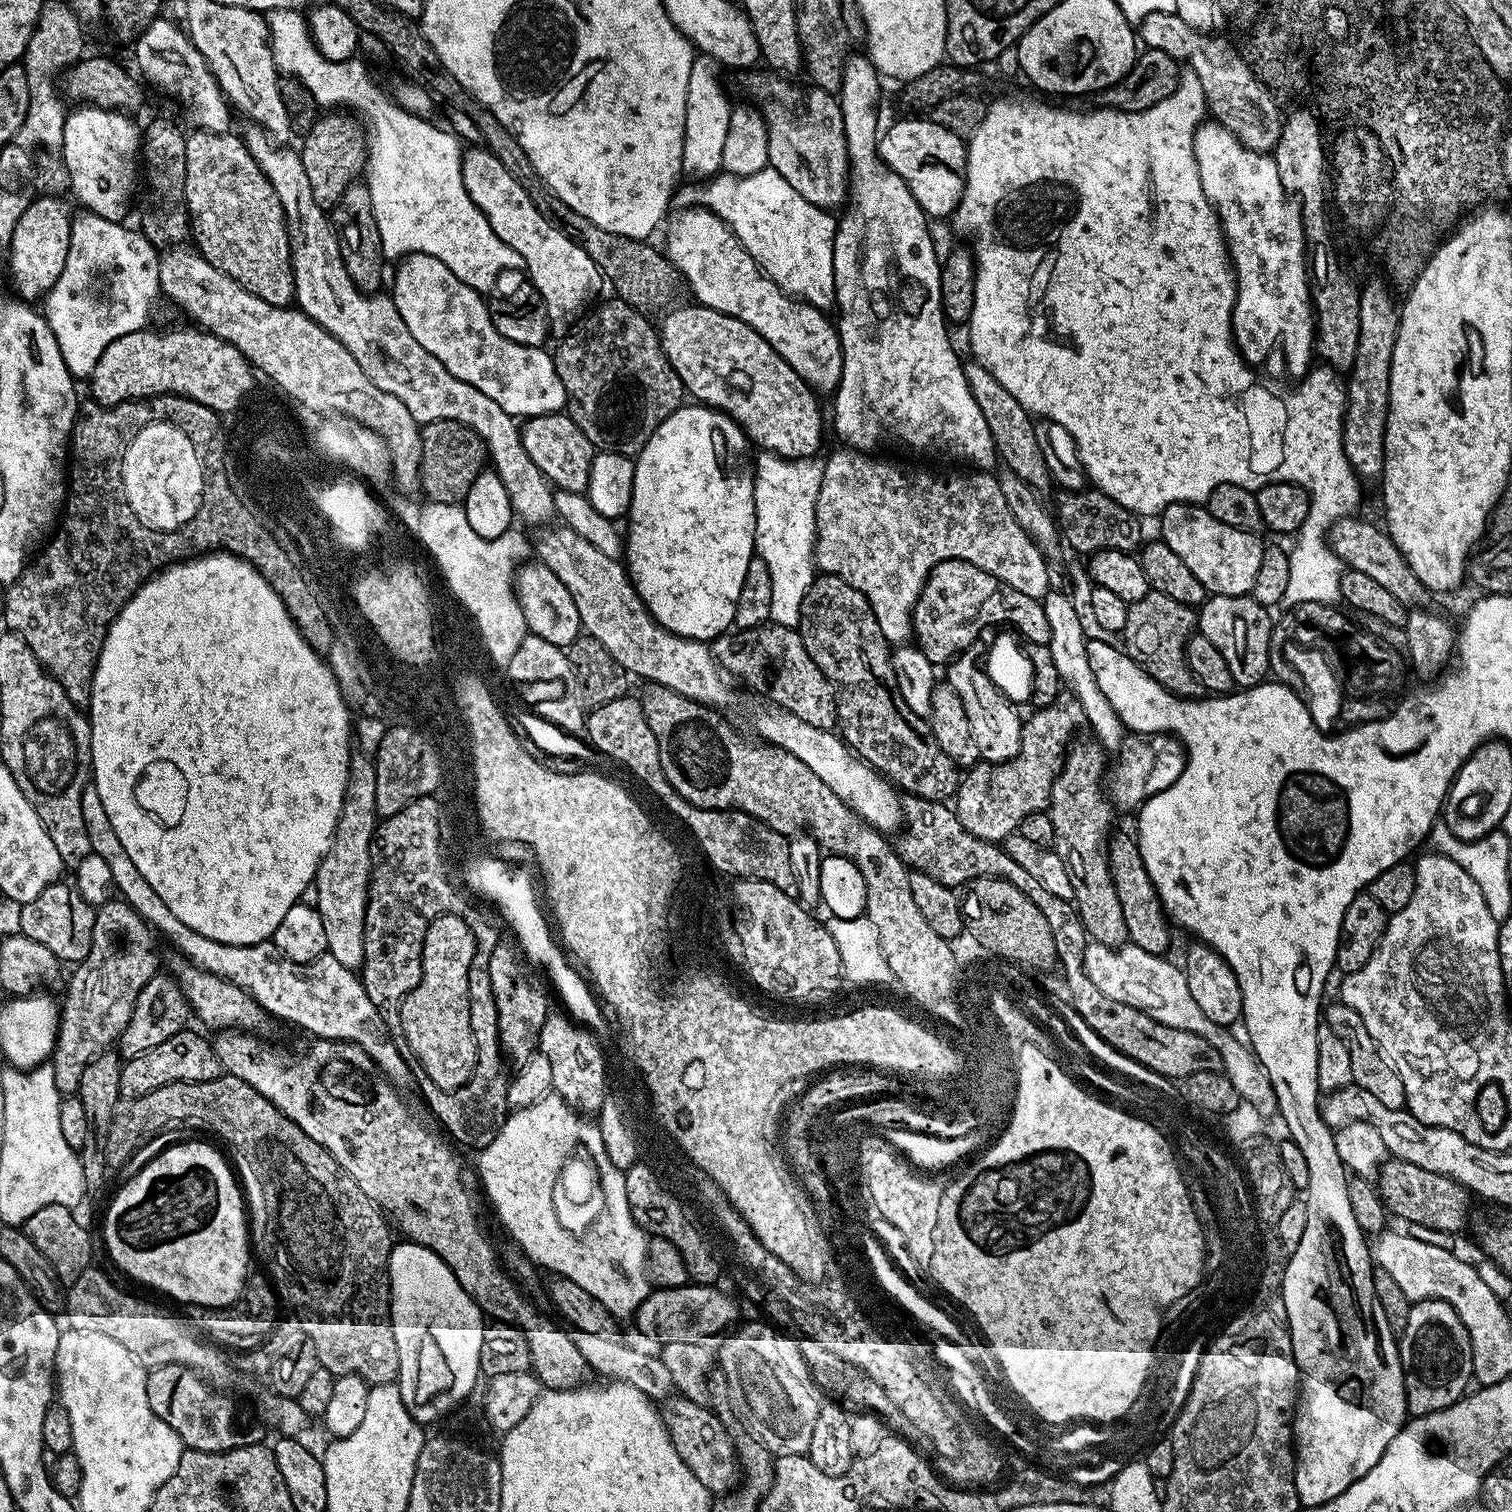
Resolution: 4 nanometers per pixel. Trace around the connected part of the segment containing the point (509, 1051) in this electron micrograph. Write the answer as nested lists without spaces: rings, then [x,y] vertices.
[[[502,938],[490,954],[490,987],[494,990],[494,1002],[498,1006],[499,1044],[503,1055],[516,1066],[538,1052],[539,1035],[550,1013],[548,992],[541,973],[522,955],[515,939]]]

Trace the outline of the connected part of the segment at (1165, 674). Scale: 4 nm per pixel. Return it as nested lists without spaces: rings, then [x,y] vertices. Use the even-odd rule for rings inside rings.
[[[1149,590],[1142,599],[1128,606],[1126,626],[1122,633],[1122,639],[1124,639],[1125,644],[1123,644],[1123,647],[1126,649],[1126,655],[1135,664],[1142,665],[1163,688],[1168,688],[1172,693],[1181,698],[1200,698],[1205,695],[1204,687],[1202,682],[1198,682],[1198,678],[1192,673],[1184,653],[1184,647],[1186,647],[1188,640],[1197,631],[1197,628],[1198,612],[1195,607],[1183,604],[1182,602],[1174,602],[1174,598],[1166,598],[1166,594]]]

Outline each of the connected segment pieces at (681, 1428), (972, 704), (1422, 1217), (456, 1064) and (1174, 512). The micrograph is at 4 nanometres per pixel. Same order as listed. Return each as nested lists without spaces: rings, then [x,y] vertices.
[[[673,1394],[663,1401],[658,1408],[660,1418],[664,1422],[664,1429],[670,1434],[674,1442],[674,1450],[678,1450],[678,1458],[690,1466],[690,1474],[706,1486],[710,1494],[731,1492],[741,1479],[740,1462],[736,1458],[736,1447],[726,1434],[726,1426],[711,1407],[690,1402],[682,1395]]]
[[[961,654],[947,665],[946,683],[962,698],[962,706],[966,706],[968,725],[972,731],[974,742],[978,742],[981,761],[999,762],[1011,760],[1020,748],[1020,730],[1022,716],[1015,712],[1014,704],[1007,696],[997,691],[994,682],[976,661],[972,654]]]
[[[1395,1158],[1385,1159],[1378,1173],[1378,1193],[1385,1209],[1394,1217],[1405,1220],[1408,1224],[1417,1224],[1420,1228],[1429,1228],[1432,1232],[1460,1232],[1468,1220],[1468,1200],[1470,1193],[1458,1182],[1446,1178],[1442,1174],[1434,1174],[1430,1170],[1422,1170],[1422,1166],[1414,1166],[1414,1162],[1405,1162]]]
[[[440,913],[430,922],[422,946],[422,974],[418,986],[406,994],[400,1007],[402,1028],[410,1024],[412,1056],[430,1074],[434,1086],[447,1092],[463,1089],[474,1074],[476,1042],[470,1030],[470,998],[467,987],[472,980],[476,939],[470,926],[452,913]]]
[[[1171,504],[1165,512],[1158,517],[1160,523],[1159,535],[1166,546],[1190,566],[1190,571],[1198,582],[1202,582],[1205,593],[1217,596],[1246,596],[1254,586],[1254,578],[1258,575],[1258,566],[1262,563],[1262,554],[1265,545],[1260,544],[1259,535],[1256,532],[1243,532],[1234,526],[1226,526],[1226,522],[1218,522],[1208,513],[1207,507],[1198,504]]]

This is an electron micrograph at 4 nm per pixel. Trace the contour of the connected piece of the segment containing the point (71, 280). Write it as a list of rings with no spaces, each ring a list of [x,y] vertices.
[[[85,211],[84,216],[76,216],[72,221],[72,233],[70,234],[70,246],[66,254],[66,266],[62,266],[62,274],[58,278],[58,282],[54,282],[52,289],[48,291],[46,303],[48,303],[48,312],[46,311],[46,319],[50,330],[54,334],[54,338],[58,342],[58,350],[62,350],[62,358],[66,362],[66,366],[70,370],[70,374],[74,378],[91,377],[94,366],[98,362],[98,358],[102,358],[102,350],[106,350],[106,346],[110,346],[110,342],[114,342],[118,338],[122,338],[126,334],[130,334],[130,318],[134,316],[102,316],[102,306],[100,300],[96,300],[96,296],[92,296],[92,278],[96,276],[96,272],[104,272],[108,270],[108,278],[110,278],[110,286],[114,290],[116,296],[122,296],[126,300],[128,306],[132,304],[140,304],[140,310],[144,310],[145,314],[138,314],[138,322],[136,325],[143,329],[149,323],[150,317],[154,312],[154,302],[156,296],[161,295],[160,290],[160,262],[161,257],[158,255],[158,249],[150,243],[143,232],[135,227],[123,228],[123,223],[117,222],[107,216],[95,216],[93,212]]]

